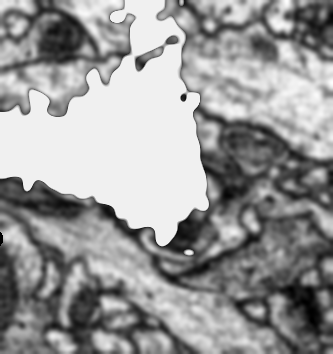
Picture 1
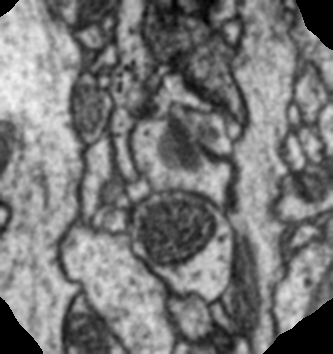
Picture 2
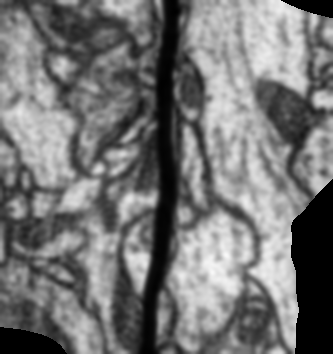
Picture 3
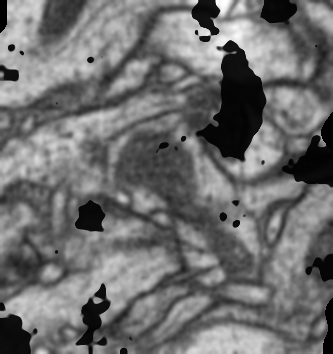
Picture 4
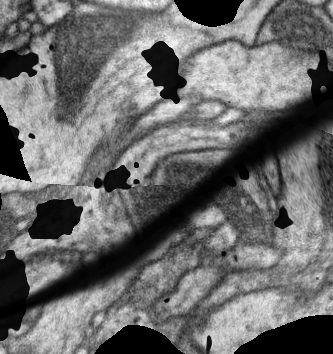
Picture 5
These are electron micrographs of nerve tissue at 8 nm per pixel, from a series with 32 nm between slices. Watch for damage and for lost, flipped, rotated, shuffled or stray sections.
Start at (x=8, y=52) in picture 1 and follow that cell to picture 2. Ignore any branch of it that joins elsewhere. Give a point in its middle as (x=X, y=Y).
(x=89, y=343)

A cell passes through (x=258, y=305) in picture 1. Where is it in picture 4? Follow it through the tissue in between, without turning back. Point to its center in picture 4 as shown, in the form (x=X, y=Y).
(x=47, y=272)

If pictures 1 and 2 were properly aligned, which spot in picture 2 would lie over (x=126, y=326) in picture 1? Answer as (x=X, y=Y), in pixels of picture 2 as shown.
(x=309, y=130)

